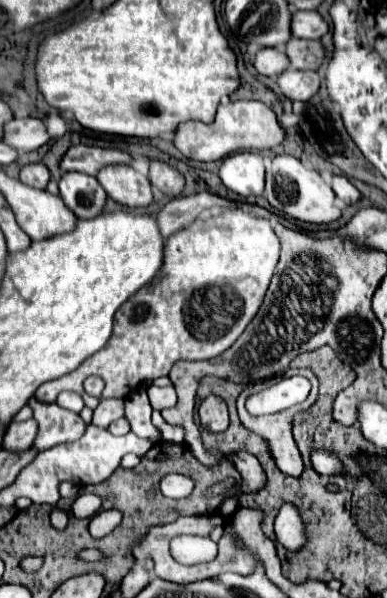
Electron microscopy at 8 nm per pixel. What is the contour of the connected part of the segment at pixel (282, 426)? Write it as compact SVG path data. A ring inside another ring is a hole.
M311 370L310 380L312 388L309 396L301 405L301 409L293 410L287 416L250 416L250 414L248 414L248 410L246 410L244 402L246 402L246 398L248 398L250 394L254 394L254 392L258 390L258 388L256 388L256 384L252 384L252 386L246 386L246 388L242 390L242 394L238 396L238 415L240 420L242 420L242 424L244 424L244 426L246 426L250 432L256 432L258 436L262 436L262 438L266 440L266 444L268 444L268 450L270 450L270 456L274 458L276 466L278 466L278 468L280 468L284 474L288 474L288 476L300 476L300 474L302 474L302 470L304 470L301 454L293 439L292 422L297 413L308 410L310 406L312 406L312 404L314 404L317 400L319 394L319 381Z

